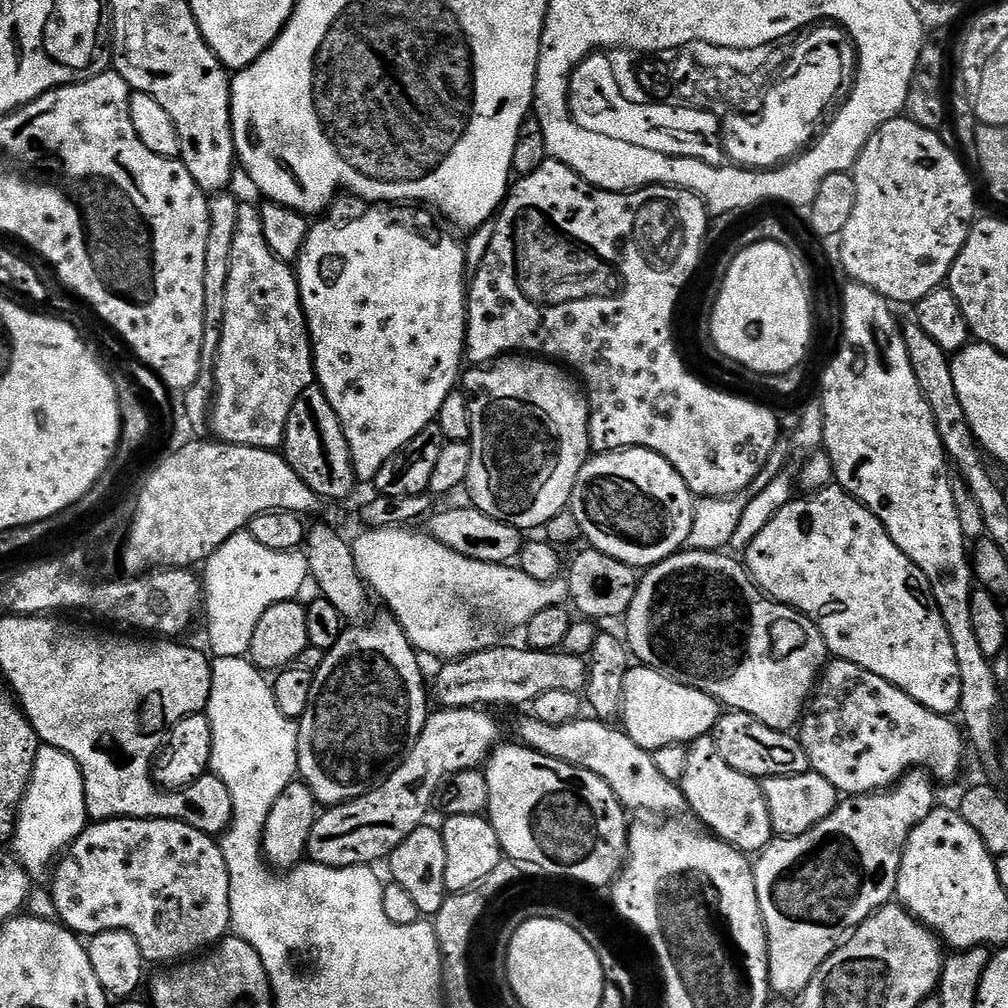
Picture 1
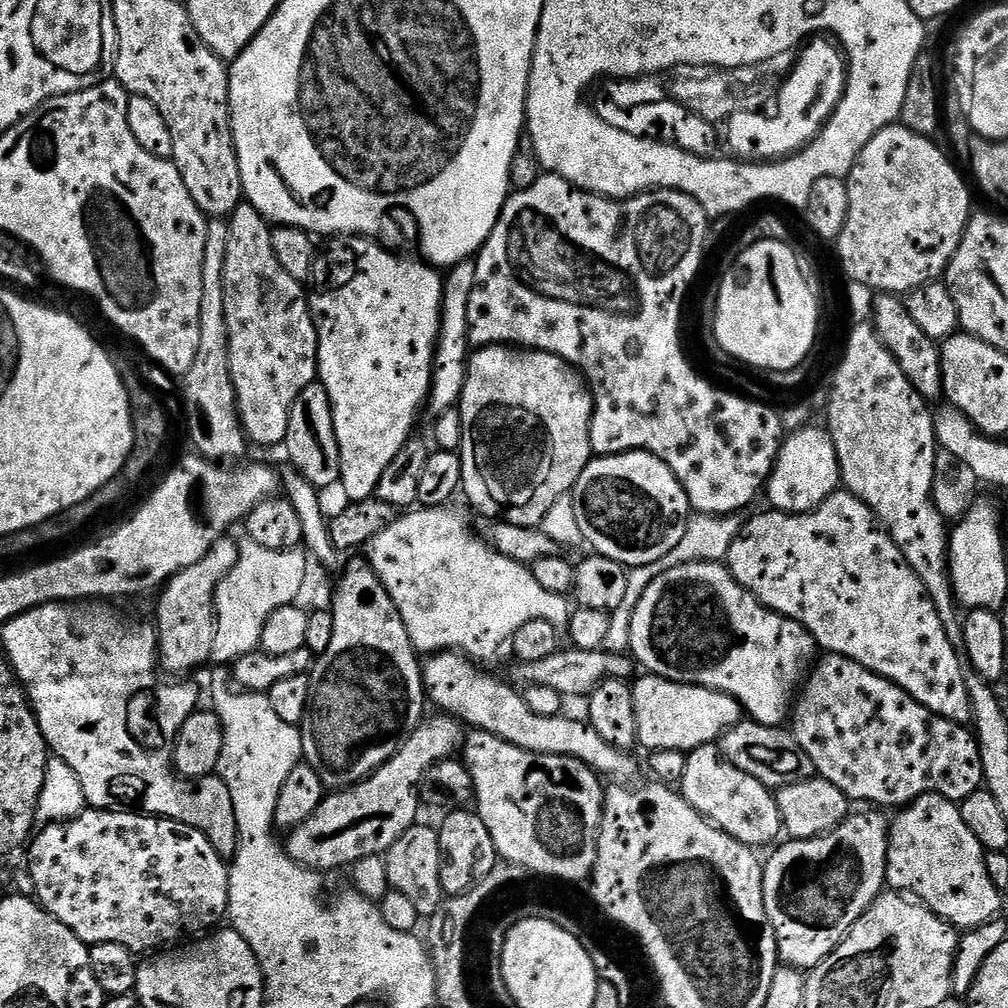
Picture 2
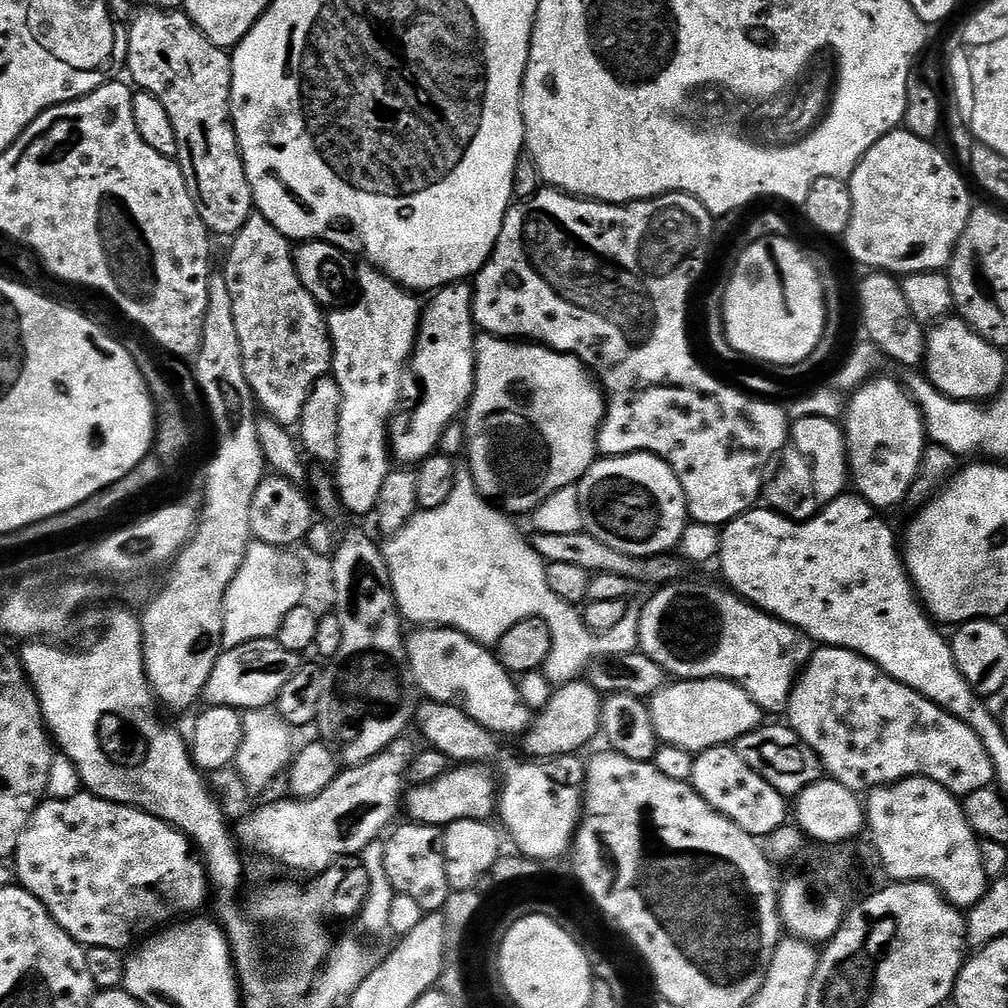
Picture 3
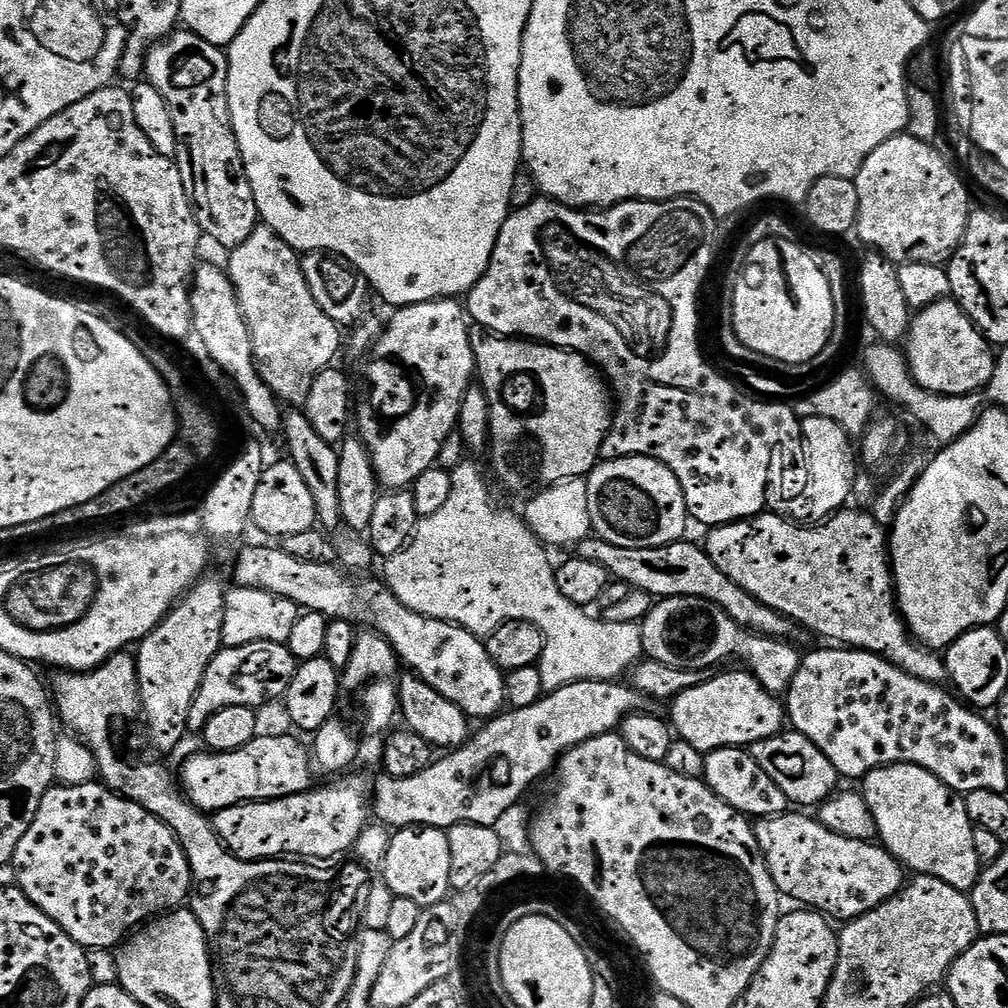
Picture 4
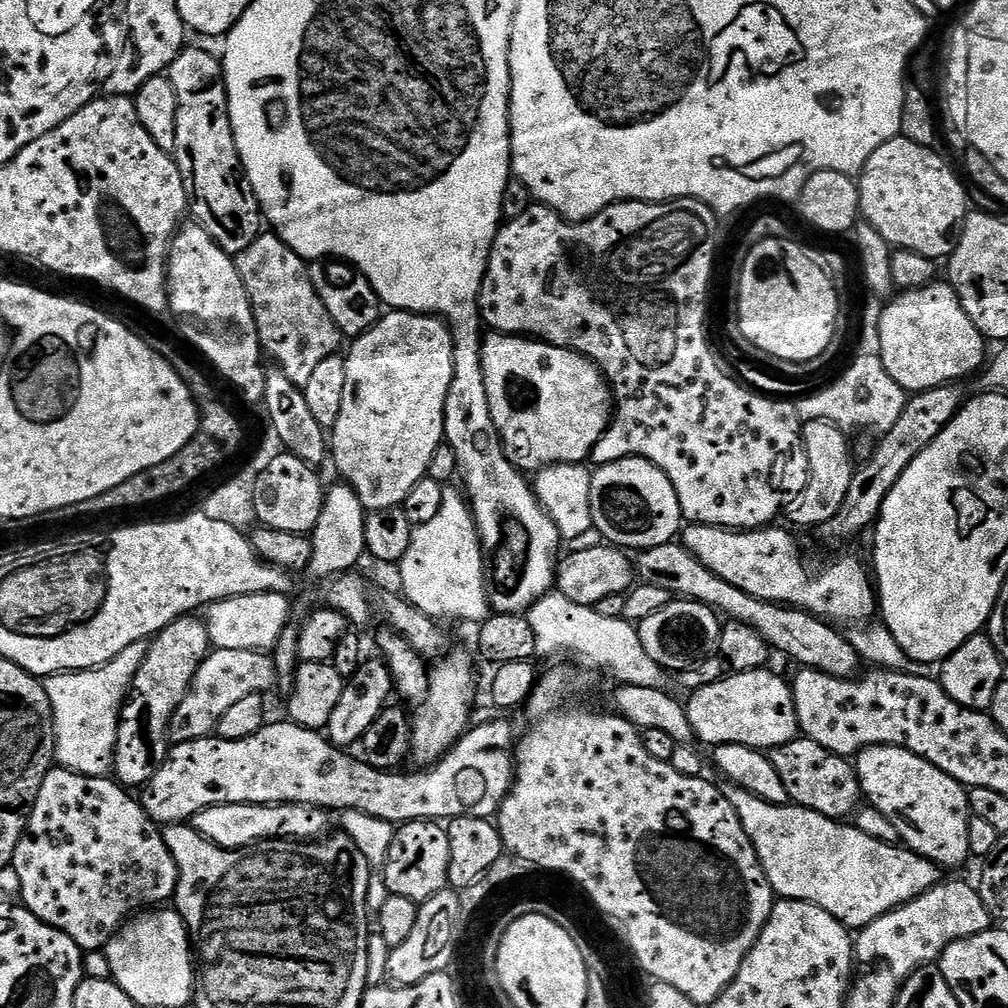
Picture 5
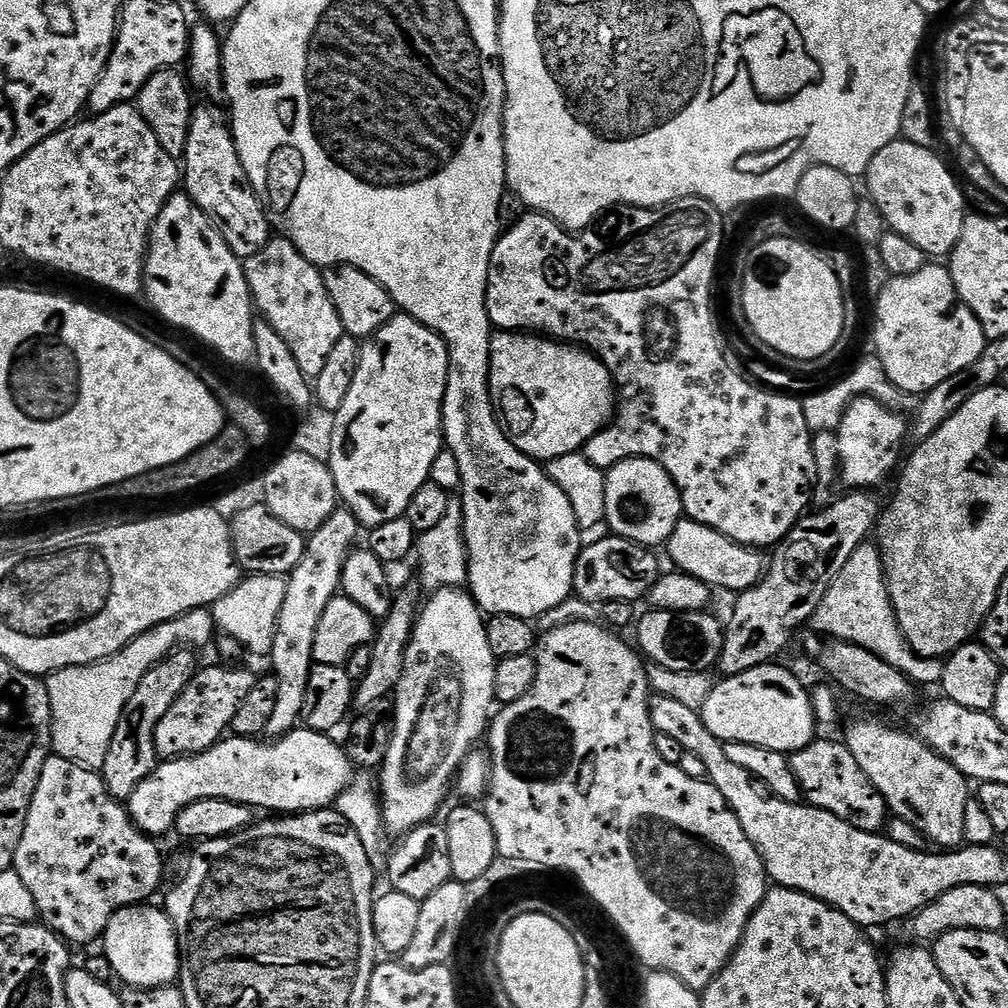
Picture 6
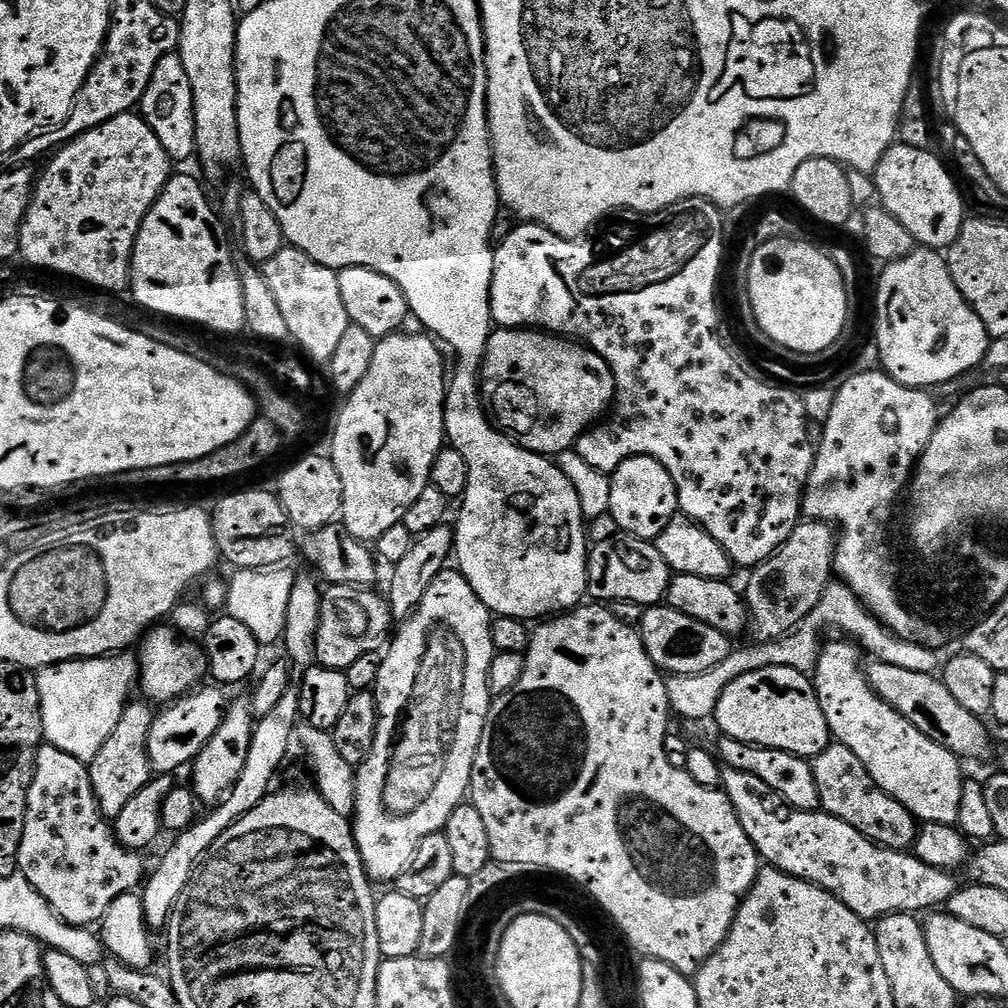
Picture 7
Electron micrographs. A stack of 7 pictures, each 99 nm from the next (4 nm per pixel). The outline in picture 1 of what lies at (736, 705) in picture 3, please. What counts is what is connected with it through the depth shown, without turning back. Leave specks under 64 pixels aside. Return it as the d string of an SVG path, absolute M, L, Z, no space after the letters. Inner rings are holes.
M647 666L629 667L622 686L620 716L624 724L623 731L638 746L653 753L662 746L671 744L691 744L692 741L709 735L720 721L722 706L710 694L694 690L669 676L663 676L658 670Z

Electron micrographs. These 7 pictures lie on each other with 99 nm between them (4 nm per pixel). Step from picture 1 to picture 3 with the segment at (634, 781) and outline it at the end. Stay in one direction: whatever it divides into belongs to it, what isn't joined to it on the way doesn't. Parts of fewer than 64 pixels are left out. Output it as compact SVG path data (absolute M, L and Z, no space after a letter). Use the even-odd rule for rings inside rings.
M420 626L409 631L406 647L411 683L419 691L421 688L428 700L462 709L487 732L500 738L519 737L528 731L534 713L522 702L517 681L496 659L495 651L458 630L435 626Z

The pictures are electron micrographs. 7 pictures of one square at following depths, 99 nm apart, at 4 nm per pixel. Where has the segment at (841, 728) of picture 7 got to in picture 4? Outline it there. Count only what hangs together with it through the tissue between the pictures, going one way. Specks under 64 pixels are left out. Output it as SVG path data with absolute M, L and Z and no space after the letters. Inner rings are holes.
M888 764L885 768L875 768L863 777L862 795L870 814L876 823L876 835L879 843L909 873L933 876L954 890L971 893L980 880L982 865L974 850L974 828L970 814L966 814L964 796L954 794L937 776L930 774L917 764Z

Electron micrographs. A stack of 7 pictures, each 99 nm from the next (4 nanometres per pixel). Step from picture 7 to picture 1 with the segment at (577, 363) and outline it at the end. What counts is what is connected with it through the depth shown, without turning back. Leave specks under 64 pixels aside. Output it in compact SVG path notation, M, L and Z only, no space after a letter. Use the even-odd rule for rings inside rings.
M528 354L502 356L498 360L493 360L487 366L472 366L463 373L462 388L471 397L468 405L470 406L470 426L472 427L472 438L470 441L472 457L470 458L470 474L468 475L466 485L466 493L468 492L469 498L472 499L469 500L471 507L476 508L482 514L486 514L498 522L506 522L515 528L527 530L527 528L543 529L555 516L559 516L561 512L571 505L574 482L578 478L582 466L588 463L592 447L588 437L588 401L585 393L578 387L577 381L575 379L572 381L571 378L573 379L559 363L549 362L544 358L533 358Z

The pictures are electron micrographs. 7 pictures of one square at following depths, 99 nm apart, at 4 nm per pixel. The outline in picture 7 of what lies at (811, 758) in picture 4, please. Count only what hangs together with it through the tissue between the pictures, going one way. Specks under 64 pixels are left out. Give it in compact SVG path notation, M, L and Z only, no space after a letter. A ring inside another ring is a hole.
M839 742L829 743L822 754L811 761L814 778L818 782L820 808L834 818L854 826L868 840L896 852L911 849L916 843L918 821L890 794L883 790L868 776L866 766L858 762L858 754Z

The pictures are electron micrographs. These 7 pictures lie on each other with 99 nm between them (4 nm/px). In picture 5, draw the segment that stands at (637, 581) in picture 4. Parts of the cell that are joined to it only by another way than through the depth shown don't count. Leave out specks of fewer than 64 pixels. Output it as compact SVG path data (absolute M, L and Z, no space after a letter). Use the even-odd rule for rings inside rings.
M673 542L643 549L635 557L634 563L643 583L662 586L662 590L671 592L676 598L707 604L729 621L752 627L770 649L777 653L785 652L790 659L797 660L800 668L813 668L838 678L852 678L857 675L856 667L861 667L859 652L851 639L840 633L843 631L839 627L833 626L827 620L821 620L813 612L805 612L803 608L775 604L773 600L759 600L746 594L746 590L738 590L738 586L730 586L730 582L722 582L722 578L706 570L706 566L702 566L702 562L698 562L698 558L694 558L694 554L690 554L683 543Z

